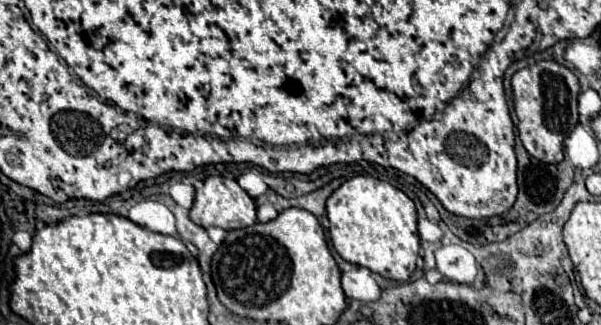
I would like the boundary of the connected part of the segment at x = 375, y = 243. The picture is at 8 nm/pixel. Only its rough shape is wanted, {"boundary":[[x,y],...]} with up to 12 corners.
{"boundary":[[373,176],[327,198],[339,256],[397,282],[419,256],[413,200]]}

